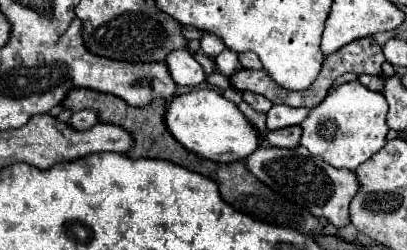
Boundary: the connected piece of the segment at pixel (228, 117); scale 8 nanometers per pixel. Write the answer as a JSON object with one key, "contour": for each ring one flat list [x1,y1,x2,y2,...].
{"contour":[[193,89,189,93,175,95,167,105,165,125,183,147,219,163,243,161,261,145,257,131,237,109,237,105,213,89]]}

